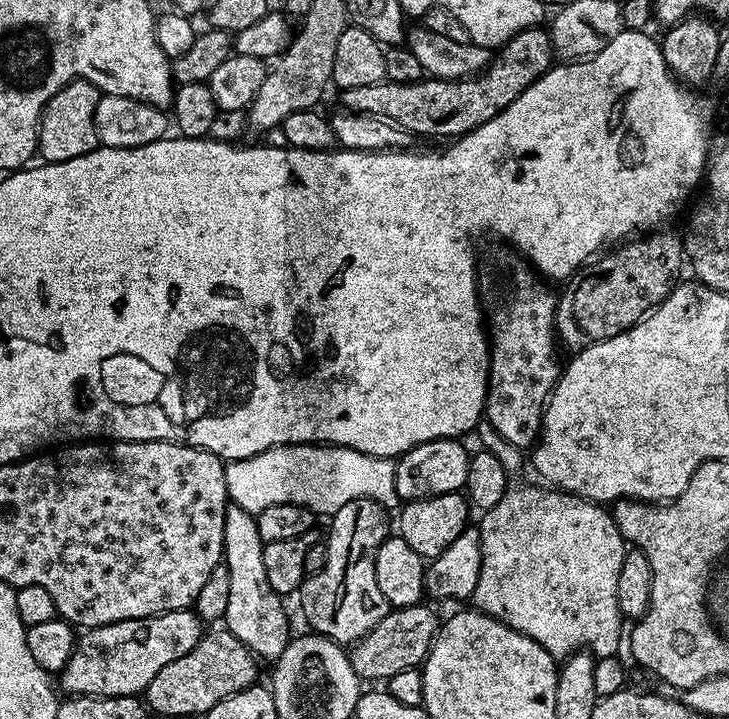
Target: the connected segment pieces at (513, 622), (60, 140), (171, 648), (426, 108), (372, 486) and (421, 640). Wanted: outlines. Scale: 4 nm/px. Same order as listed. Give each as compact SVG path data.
M539 486L540 488L516 488L509 487L508 493L498 502L498 506L487 509L478 525L480 533L480 573L478 574L478 586L473 588L470 597L471 603L487 616L495 620L501 620L506 626L510 626L516 632L520 632L526 638L538 642L551 654L553 660L563 662L569 656L585 651L593 657L615 656L618 650L619 628L622 621L618 610L618 570L622 570L622 558L626 551L624 535L618 530L616 517L607 507L601 506L594 500L585 500L582 496L571 496L568 492L559 491L551 486Z
M74 79L50 102L46 102L44 113L40 115L40 134L38 137L38 156L49 164L71 164L74 158L91 156L98 147L94 110L101 98L101 91L89 80Z
M192 610L163 612L81 631L66 666L58 673L59 687L74 696L135 696L150 686L162 666L194 650L201 635L202 621Z
M544 26L527 28L519 32L514 38L510 38L507 44L495 53L494 59L488 67L475 78L467 80L433 80L425 78L415 80L409 84L394 82L385 78L382 82L374 82L374 86L350 86L343 89L343 107L349 112L374 114L387 120L393 120L399 128L406 130L413 137L449 136L449 138L455 138L465 136L466 133L473 132L478 126L490 122L490 118L494 118L502 110L506 110L506 106L510 106L510 102L514 102L514 98L518 98L518 94L522 94L522 90L529 88L539 76L543 76L549 68L553 67L553 64L554 53L549 29Z
M280 444L276 448L266 450L262 454L254 454L245 460L225 463L224 473L229 501L253 514L259 514L270 506L297 504L309 508L317 517L330 518L335 512L342 510L346 502L354 502L354 498L370 498L385 510L399 509L402 504L396 489L395 459L372 456L368 452L359 452L353 448L339 448L336 444Z
M421 602L405 608L392 608L386 614L386 618L382 618L382 622L378 622L378 626L370 630L370 634L351 645L353 668L361 681L387 682L391 676L398 674L398 670L410 670L423 665L442 623L441 617L436 617L435 610L427 608L426 605L427 603Z

